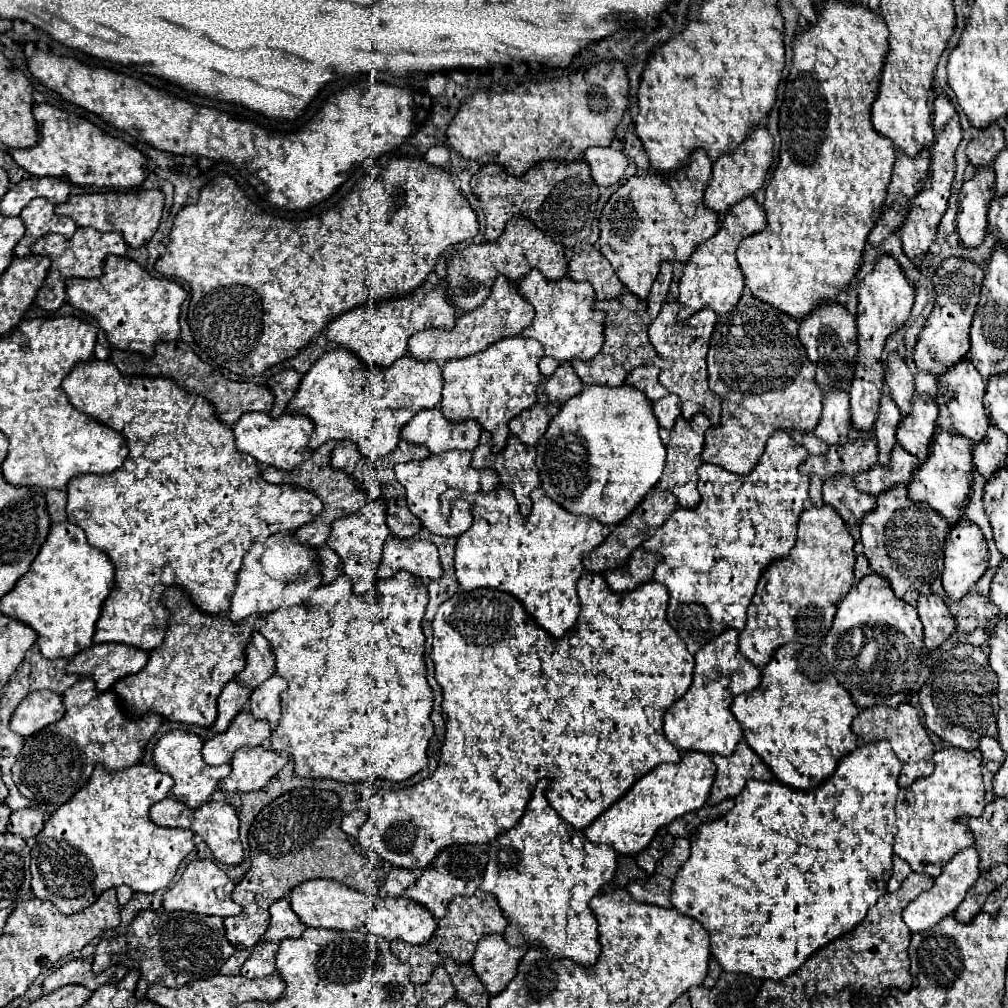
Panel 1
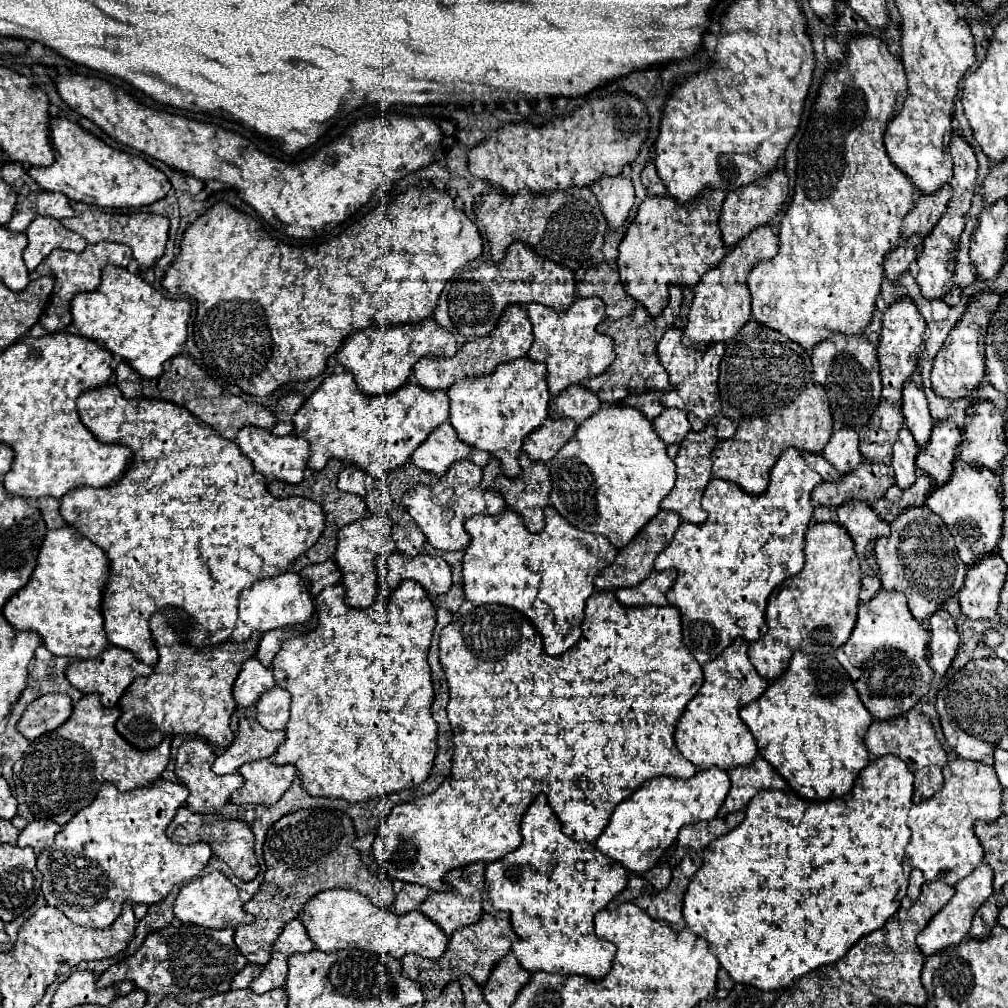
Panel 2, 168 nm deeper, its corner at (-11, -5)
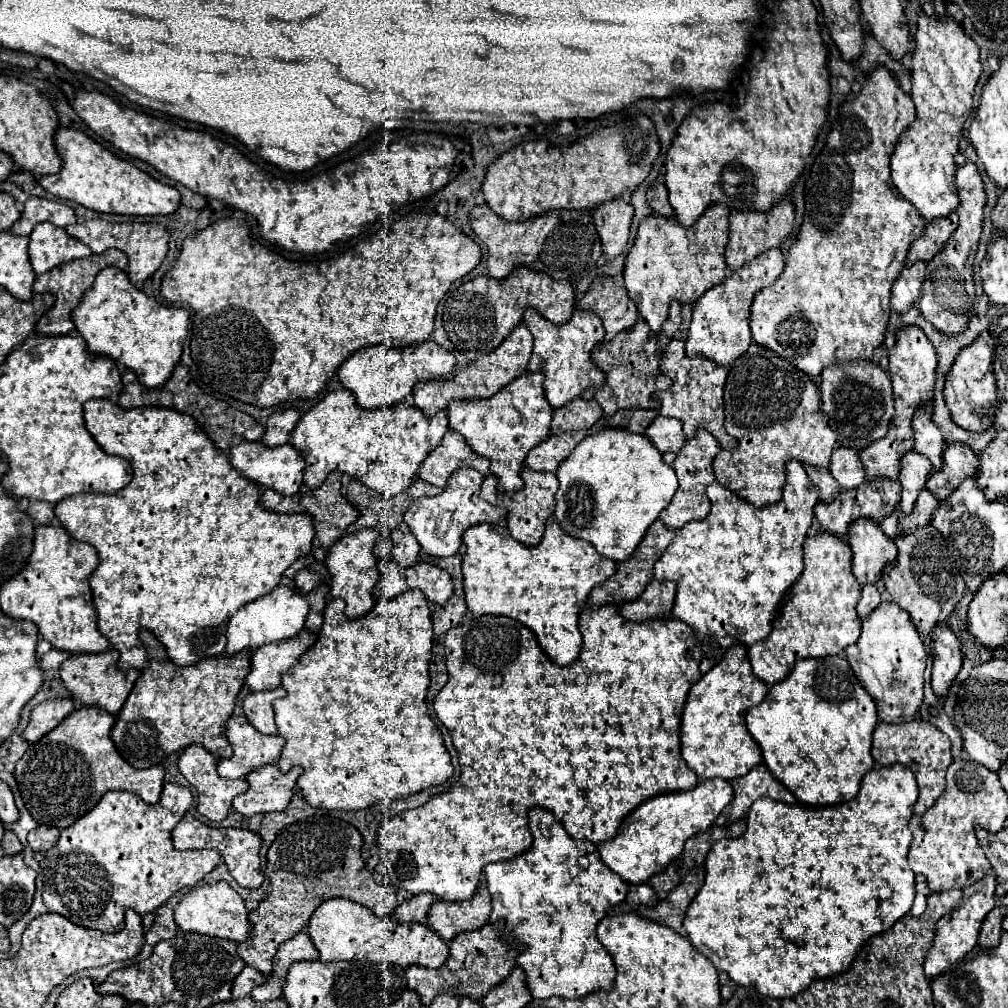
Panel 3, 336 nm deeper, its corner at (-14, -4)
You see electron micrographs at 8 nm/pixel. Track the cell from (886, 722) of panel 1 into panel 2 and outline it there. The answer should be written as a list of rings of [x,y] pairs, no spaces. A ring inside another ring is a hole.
[[[910,710],[908,714],[902,714],[890,720],[874,720],[864,736],[864,744],[874,756],[894,754],[908,764],[910,772],[914,774],[914,802],[930,798],[942,788],[942,768],[948,762],[948,758],[926,714],[918,714]]]

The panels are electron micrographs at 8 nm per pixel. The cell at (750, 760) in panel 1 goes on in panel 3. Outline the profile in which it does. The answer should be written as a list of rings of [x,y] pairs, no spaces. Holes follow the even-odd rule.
[[[765,763],[757,765],[747,775],[733,779],[731,785],[733,785],[735,797],[723,809],[723,813],[717,817],[715,825],[719,825],[719,827],[743,819],[747,815],[749,807],[753,805],[753,801],[759,799],[759,797],[769,797],[773,801],[781,801],[781,803],[787,803],[787,805],[797,803],[793,793],[787,787],[783,787],[779,781],[775,781],[775,777],[771,775],[771,771],[767,769]]]

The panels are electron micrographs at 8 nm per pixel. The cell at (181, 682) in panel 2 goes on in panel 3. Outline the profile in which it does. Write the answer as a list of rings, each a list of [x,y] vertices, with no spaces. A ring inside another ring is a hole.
[[[141,629],[139,639],[147,651],[149,667],[141,671],[111,729],[111,739],[119,755],[131,767],[147,769],[161,763],[167,755],[199,743],[211,755],[218,753],[220,758],[229,758],[233,750],[227,743],[225,723],[233,713],[237,693],[249,673],[253,651],[245,649],[233,657],[219,655],[203,659],[191,667],[179,667],[169,661],[159,639],[155,639],[151,631]]]

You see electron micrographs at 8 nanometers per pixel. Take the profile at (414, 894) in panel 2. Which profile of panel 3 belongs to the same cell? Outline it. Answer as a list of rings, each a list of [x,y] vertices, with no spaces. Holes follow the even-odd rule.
[[[413,895],[409,897],[407,901],[403,901],[397,909],[395,909],[395,917],[399,923],[411,923],[411,921],[417,921],[417,923],[425,923],[427,919],[427,913],[431,909],[431,905],[435,903],[437,897],[431,897],[431,895]]]

